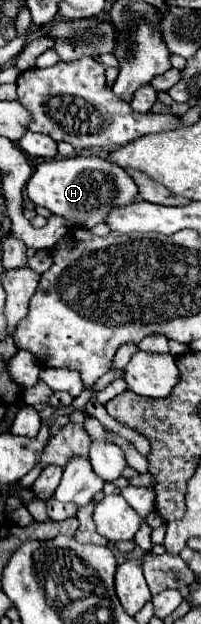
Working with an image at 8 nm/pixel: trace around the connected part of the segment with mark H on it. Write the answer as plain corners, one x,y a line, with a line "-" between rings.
65,157
55,161
45,161
37,165
37,171
29,179
27,189
29,199
35,205
47,207
53,215
67,219
77,227
95,227
103,223
111,209
127,207
137,201
135,181
119,167
101,157

